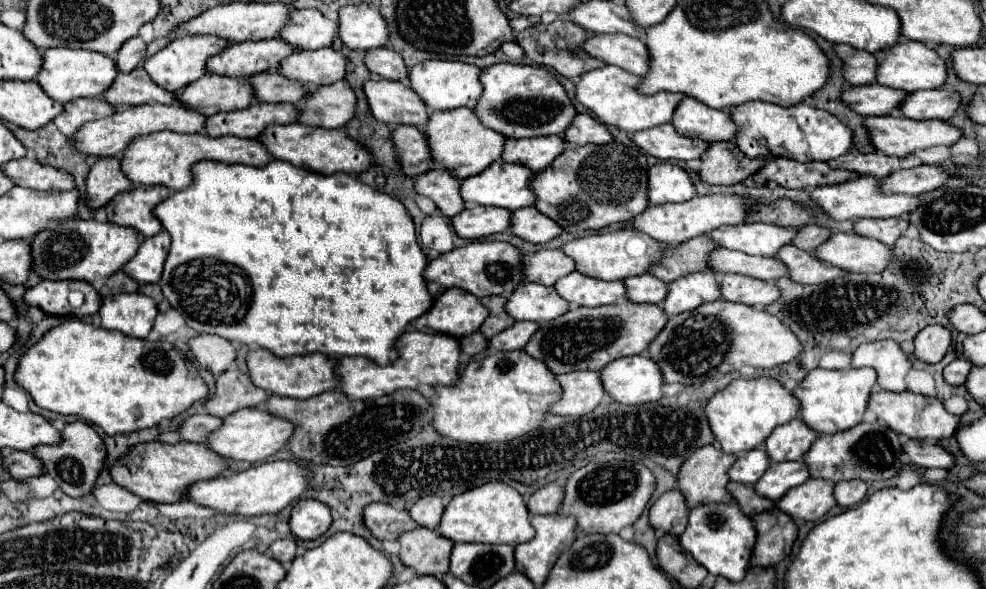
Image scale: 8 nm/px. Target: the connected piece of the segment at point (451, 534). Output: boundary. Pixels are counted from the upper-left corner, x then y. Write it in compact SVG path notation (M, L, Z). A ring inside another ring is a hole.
M489 482L467 490L445 506L441 524L437 532L453 542L481 542L481 544L521 544L533 538L533 526L529 524L529 512L521 494L503 484L503 482Z

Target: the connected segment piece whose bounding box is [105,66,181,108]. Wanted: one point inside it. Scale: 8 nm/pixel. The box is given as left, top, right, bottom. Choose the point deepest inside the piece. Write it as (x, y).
(134, 88)

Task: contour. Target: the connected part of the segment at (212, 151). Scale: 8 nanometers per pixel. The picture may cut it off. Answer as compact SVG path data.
M155 132L133 140L123 154L123 172L143 186L167 186L169 190L185 190L193 182L193 164L201 160L241 162L251 166L267 166L271 154L259 140L247 140L237 136L207 136L207 134L179 134L179 132Z

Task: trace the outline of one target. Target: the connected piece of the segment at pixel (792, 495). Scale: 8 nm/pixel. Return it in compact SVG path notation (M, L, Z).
M809 478L805 484L791 488L779 502L777 508L789 514L793 520L815 522L835 506L833 482Z

